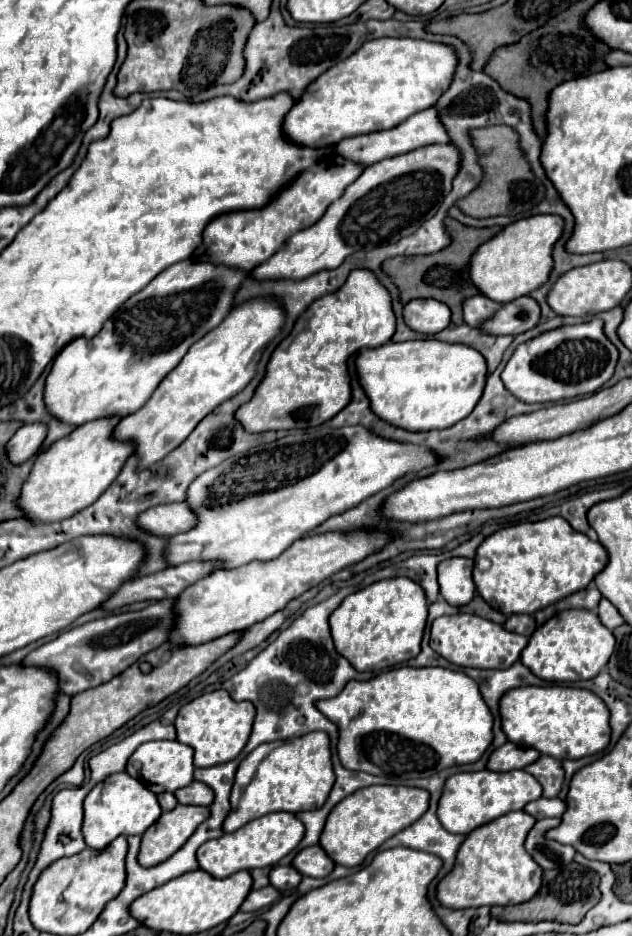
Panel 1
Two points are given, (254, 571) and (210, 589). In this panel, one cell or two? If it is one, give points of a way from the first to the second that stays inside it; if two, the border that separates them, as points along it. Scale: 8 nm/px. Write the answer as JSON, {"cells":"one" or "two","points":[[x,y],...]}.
{"cells":"one","points":[[235,590]]}

